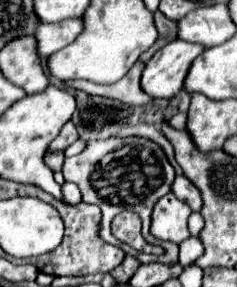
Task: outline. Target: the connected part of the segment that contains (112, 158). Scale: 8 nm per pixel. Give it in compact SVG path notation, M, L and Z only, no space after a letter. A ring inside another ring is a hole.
M110 137L110 139L102 139L102 141L88 141L88 147L80 155L66 157L62 173L64 173L66 181L72 181L80 187L84 203L92 203L102 209L102 221L100 221L100 229L98 229L98 235L102 241L117 245L126 255L135 256L140 265L150 262L164 263L164 265L178 263L178 245L158 241L148 231L150 229L150 213L152 213L154 203L170 191L172 181L174 181L174 169L168 163L164 151L156 143L152 143L148 139L140 139L140 137L126 137L126 139ZM124 209L140 215L144 239L152 245L162 245L166 249L166 255L162 255L164 261L160 261L155 255L138 253L128 244L121 243L112 237L110 221L114 219L114 215L118 215Z

